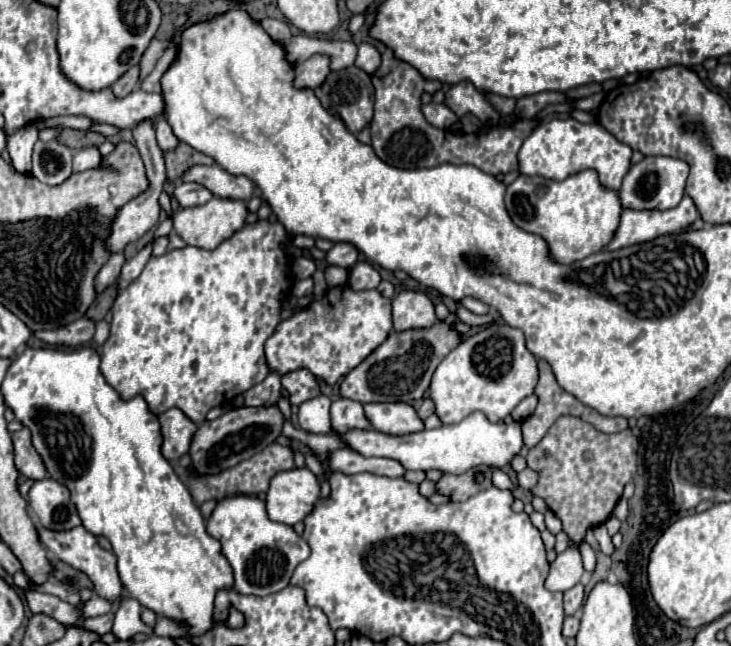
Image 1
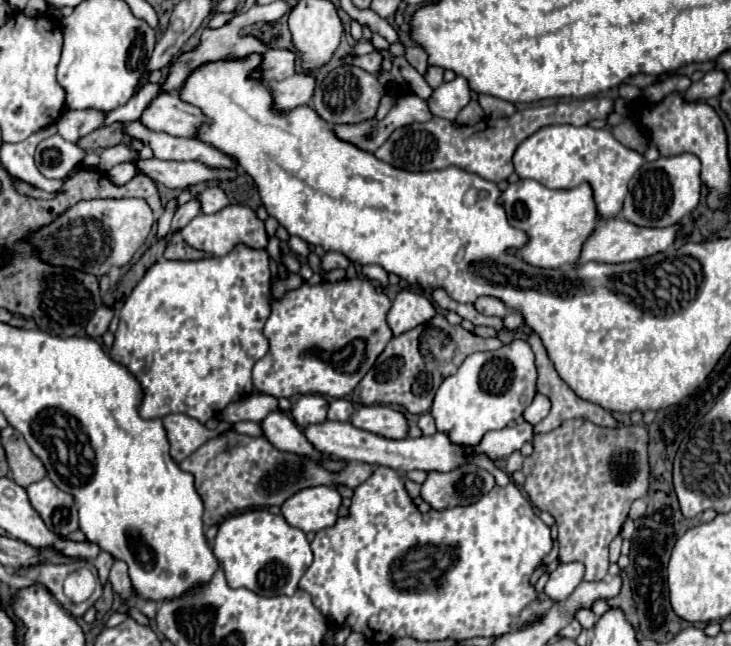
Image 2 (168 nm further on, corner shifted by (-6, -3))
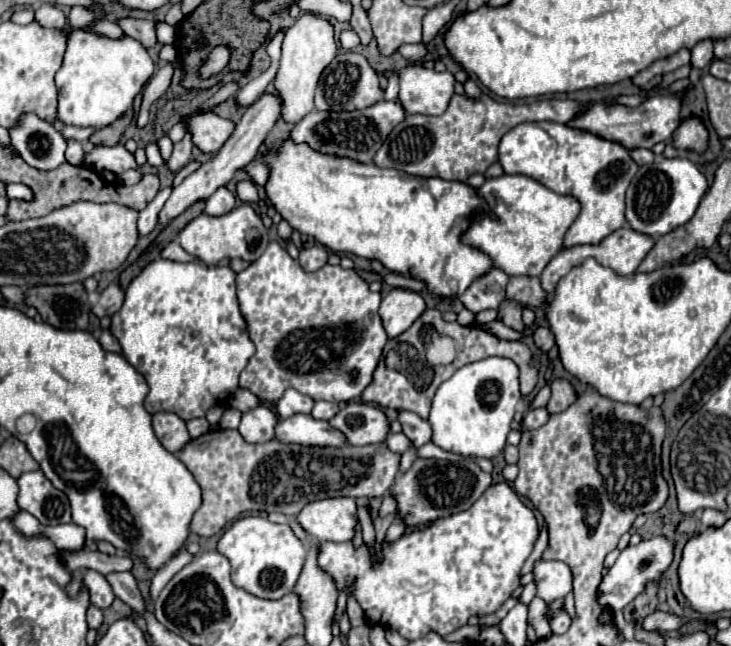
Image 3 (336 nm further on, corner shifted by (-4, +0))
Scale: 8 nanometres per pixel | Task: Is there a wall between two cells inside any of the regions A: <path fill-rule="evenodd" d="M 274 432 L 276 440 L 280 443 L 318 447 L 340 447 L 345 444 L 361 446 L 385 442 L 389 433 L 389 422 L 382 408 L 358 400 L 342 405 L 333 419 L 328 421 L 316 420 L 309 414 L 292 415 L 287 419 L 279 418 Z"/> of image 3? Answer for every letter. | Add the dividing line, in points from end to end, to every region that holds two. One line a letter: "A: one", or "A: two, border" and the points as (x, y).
A: two, border (328, 421), (343, 436), (345, 443)

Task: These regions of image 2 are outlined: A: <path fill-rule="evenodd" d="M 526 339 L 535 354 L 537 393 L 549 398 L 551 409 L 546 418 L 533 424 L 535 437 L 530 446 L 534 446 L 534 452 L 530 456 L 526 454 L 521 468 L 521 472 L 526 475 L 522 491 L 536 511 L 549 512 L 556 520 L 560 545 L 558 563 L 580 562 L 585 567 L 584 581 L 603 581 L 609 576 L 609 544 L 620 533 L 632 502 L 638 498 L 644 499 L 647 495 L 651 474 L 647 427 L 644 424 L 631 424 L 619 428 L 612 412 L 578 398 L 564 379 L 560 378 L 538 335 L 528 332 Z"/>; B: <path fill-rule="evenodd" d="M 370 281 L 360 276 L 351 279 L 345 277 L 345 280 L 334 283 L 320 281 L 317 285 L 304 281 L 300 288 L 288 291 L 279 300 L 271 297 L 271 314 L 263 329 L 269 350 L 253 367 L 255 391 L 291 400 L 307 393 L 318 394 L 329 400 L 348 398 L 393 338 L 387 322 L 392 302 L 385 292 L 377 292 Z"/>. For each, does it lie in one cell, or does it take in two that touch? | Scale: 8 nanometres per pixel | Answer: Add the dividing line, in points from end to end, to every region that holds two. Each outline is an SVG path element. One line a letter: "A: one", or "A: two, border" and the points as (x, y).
A: two, border (617, 427), (605, 427), (588, 419), (574, 417), (564, 420), (545, 433), (535, 435)
B: one

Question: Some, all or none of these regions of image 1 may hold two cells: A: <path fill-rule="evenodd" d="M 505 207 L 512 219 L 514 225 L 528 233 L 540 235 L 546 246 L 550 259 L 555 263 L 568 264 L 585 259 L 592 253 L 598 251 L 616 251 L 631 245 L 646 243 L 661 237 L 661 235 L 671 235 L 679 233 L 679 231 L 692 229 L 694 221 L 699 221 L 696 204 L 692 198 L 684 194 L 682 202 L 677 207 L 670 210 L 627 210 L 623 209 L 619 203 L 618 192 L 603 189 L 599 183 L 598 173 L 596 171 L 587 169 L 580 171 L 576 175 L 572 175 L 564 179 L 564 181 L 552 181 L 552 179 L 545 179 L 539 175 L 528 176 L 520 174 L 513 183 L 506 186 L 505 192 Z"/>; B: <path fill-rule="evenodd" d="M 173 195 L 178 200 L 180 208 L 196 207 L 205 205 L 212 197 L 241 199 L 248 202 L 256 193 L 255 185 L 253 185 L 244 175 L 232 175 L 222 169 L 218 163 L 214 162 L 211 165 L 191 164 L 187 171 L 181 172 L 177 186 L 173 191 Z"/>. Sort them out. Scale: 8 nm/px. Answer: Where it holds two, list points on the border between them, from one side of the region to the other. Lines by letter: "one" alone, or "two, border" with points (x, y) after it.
A: two, border (623, 209), (619, 216), (617, 227), (603, 247), (604, 249)
B: two, border (178, 181), (198, 182), (214, 196)

